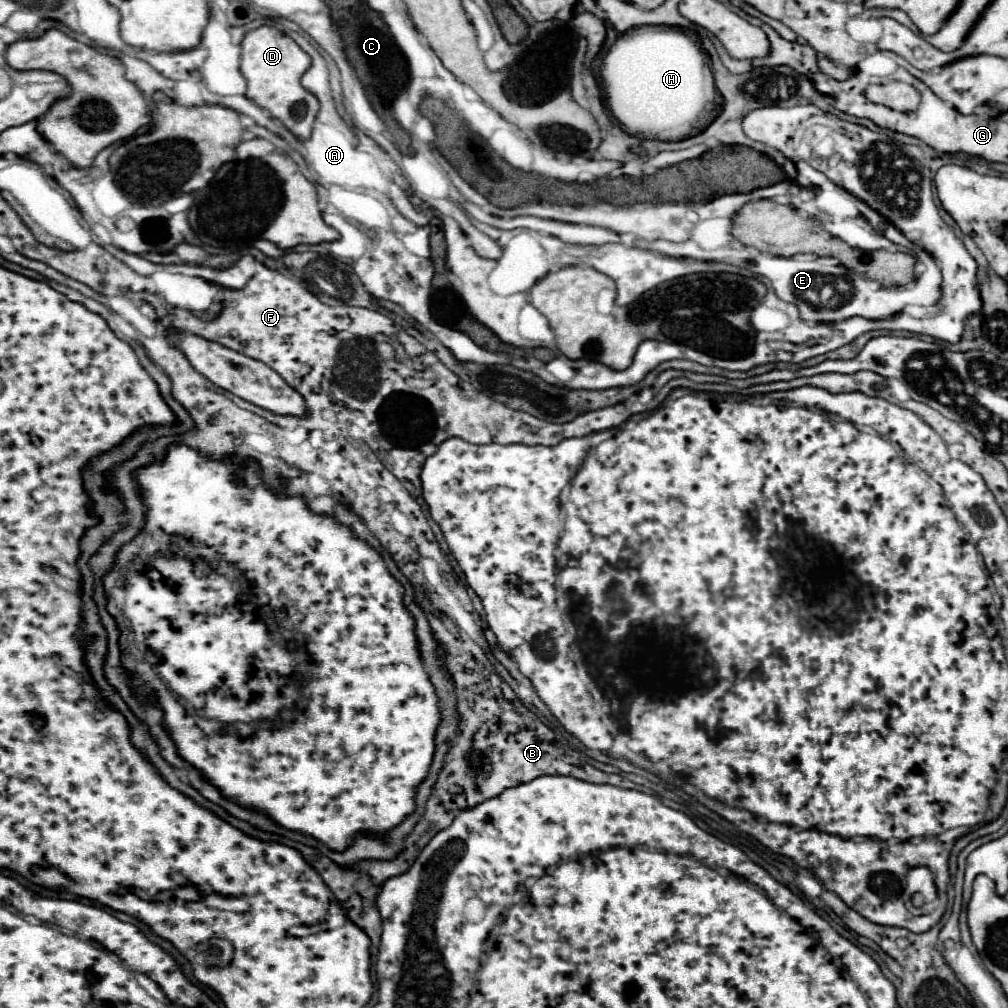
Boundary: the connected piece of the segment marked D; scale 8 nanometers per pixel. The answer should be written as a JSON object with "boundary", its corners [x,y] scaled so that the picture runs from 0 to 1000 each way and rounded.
{"boundary":[[[264,25],[246,31],[238,47],[240,47],[238,70],[246,82],[244,96],[250,98],[260,108],[264,108],[296,138],[306,138],[310,122],[315,112],[315,98],[298,84],[298,76],[308,66],[310,59],[284,33]]]}

